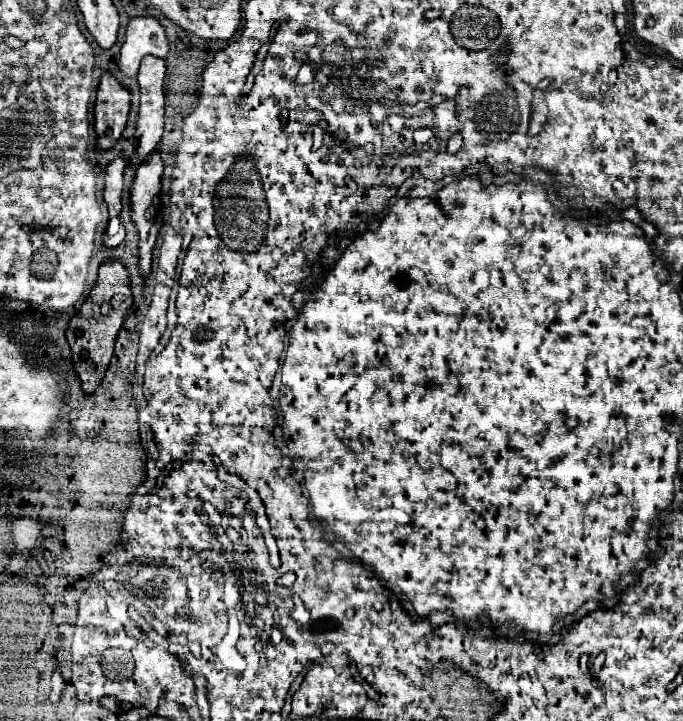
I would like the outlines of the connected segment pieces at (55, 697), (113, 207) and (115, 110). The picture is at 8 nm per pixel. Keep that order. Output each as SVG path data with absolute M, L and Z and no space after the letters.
M55 669L53 677L51 677L51 695L49 695L49 701L59 701L61 695L63 695L63 689L65 689L65 679L63 679L61 671Z
M123 153L115 157L115 161L109 163L105 173L105 195L103 199L109 205L109 217L117 217L121 213L121 191L123 191L123 171L125 171L127 159Z
M111 71L101 77L95 101L95 131L99 149L109 149L121 137L131 105L131 91L123 87Z

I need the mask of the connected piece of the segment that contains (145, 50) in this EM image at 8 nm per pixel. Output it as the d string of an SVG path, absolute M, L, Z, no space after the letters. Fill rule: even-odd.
M133 17L127 33L125 43L121 47L119 69L127 75L137 75L139 63L145 55L165 59L169 53L169 41L165 35L165 27L157 17Z

